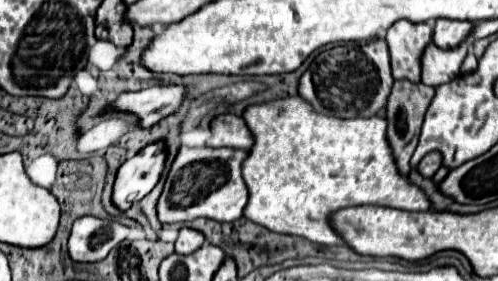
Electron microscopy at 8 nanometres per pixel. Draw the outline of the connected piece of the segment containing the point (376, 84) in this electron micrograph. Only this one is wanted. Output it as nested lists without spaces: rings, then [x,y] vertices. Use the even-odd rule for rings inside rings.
[[[365,40],[347,42],[317,54],[313,64],[299,78],[299,96],[303,96],[313,110],[337,118],[371,118],[385,108],[391,94],[393,76],[389,66],[387,42]]]

